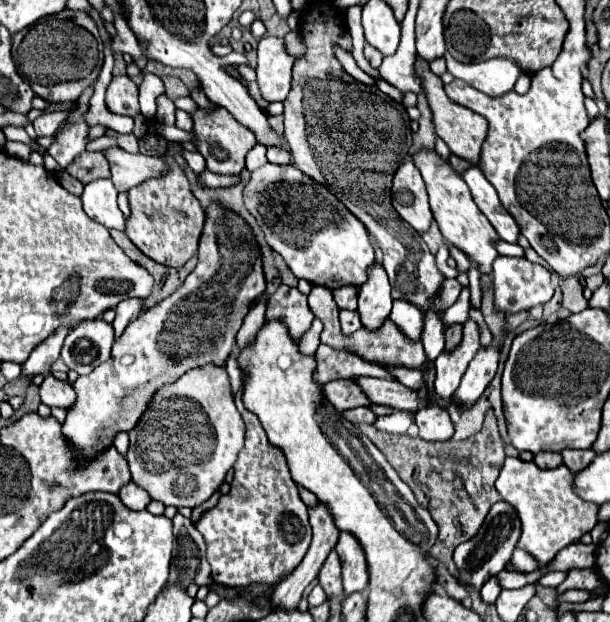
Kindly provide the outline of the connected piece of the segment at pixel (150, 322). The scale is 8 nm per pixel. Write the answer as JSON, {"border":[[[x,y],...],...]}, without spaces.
{"border":[[[210,201],[204,213],[206,221],[200,237],[196,269],[170,297],[160,301],[154,309],[142,313],[136,321],[132,321],[126,327],[122,337],[114,343],[112,355],[106,363],[98,365],[92,373],[78,377],[78,381],[74,383],[78,401],[68,411],[68,417],[62,425],[62,433],[64,437],[68,437],[68,443],[76,451],[80,463],[92,461],[96,453],[102,453],[102,449],[112,447],[116,431],[130,433],[136,427],[136,421],[140,421],[144,409],[148,409],[148,401],[152,399],[156,387],[178,381],[188,369],[204,365],[226,365],[236,345],[236,333],[242,325],[242,319],[256,303],[256,299],[266,291],[262,253],[250,225],[238,213],[222,207],[218,201]]]}

